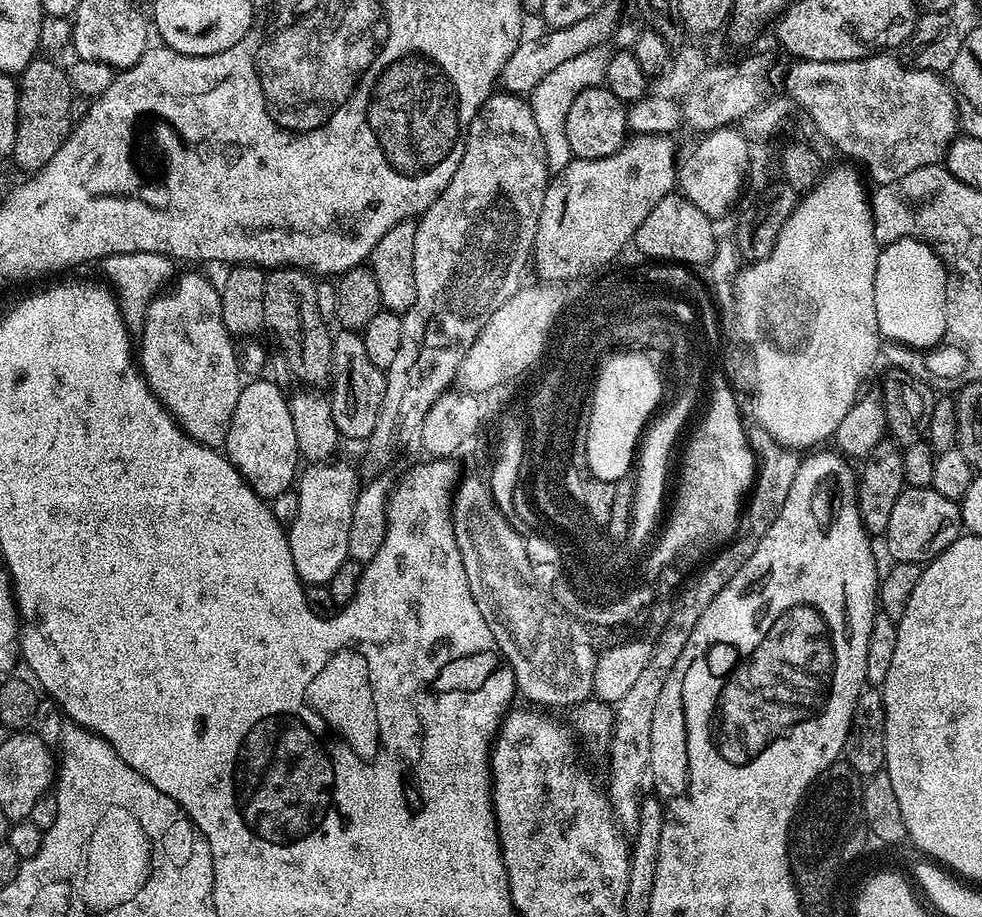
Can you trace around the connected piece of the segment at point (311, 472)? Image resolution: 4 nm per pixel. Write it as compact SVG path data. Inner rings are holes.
M341 458L327 462L312 462L299 473L295 492L298 510L287 529L290 558L294 558L294 570L305 585L327 586L330 578L349 560L350 528L354 518L356 496L362 487L362 476L352 464Z

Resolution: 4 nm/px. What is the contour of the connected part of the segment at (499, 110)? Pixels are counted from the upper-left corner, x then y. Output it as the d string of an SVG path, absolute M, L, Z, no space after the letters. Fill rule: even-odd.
M505 90L497 91L488 97L478 110L474 122L468 127L468 141L466 150L462 154L462 162L458 162L458 170L454 170L454 178L450 178L450 186L440 192L440 197L425 210L424 215L416 220L416 233L414 234L414 286L416 297L414 306L403 313L402 316L402 342L398 349L398 355L394 362L386 369L384 381L386 382L386 394L382 394L382 410L378 410L378 422L374 422L374 430L366 441L368 453L365 454L364 468L362 464L362 476L365 481L375 480L377 476L385 475L388 467L396 460L396 455L407 446L411 440L417 439L420 427L423 426L423 419L430 413L434 402L445 392L453 387L456 371L466 358L466 350L478 338L480 332L487 329L494 310L498 310L501 300L508 299L509 295L516 291L518 281L516 275L523 270L525 262L531 261L532 247L536 244L536 231L538 230L538 214L542 214L542 198L546 198L550 173L546 162L546 146L542 146L542 134L538 134L538 122L534 122L531 103L523 95L513 95Z

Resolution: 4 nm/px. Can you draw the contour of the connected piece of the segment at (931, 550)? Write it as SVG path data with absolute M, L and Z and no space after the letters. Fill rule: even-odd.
M905 487L898 502L894 502L894 510L890 514L890 526L886 533L888 552L895 563L910 562L923 566L938 554L942 554L946 546L953 544L961 536L963 528L957 501L942 498L942 494L935 492L932 487Z

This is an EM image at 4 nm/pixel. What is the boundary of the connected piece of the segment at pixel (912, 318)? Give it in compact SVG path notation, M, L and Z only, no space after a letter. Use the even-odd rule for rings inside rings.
M904 237L885 245L875 270L875 310L880 335L917 350L937 347L950 322L946 312L950 273L931 245Z

